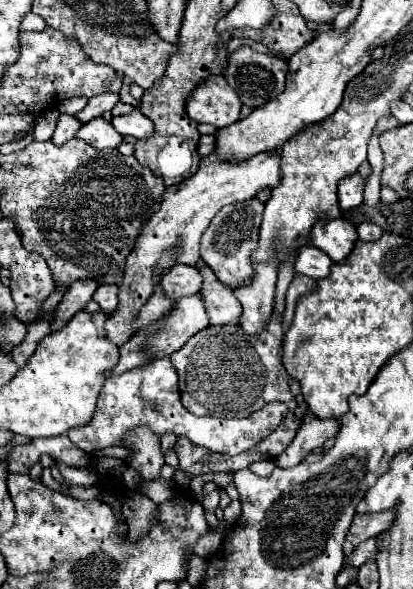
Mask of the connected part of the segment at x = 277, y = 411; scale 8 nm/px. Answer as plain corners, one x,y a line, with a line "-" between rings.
165,355
161,359
149,359
147,363
121,375
109,375
101,387
97,411
91,419
91,425
71,429
67,435
75,447
85,453
93,453
113,445
121,445
131,429
149,427
157,437
165,433
173,433
177,437
183,435
191,443
205,449
223,455
237,455
251,449
259,439
263,439
263,435
271,433
279,425
279,419
283,419
283,415
287,415
285,403
267,403
261,411
245,419
221,419
211,415
197,417
189,413
181,403
177,369
173,367
169,355

